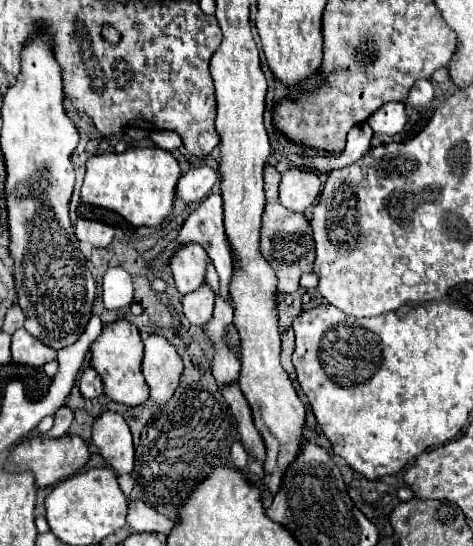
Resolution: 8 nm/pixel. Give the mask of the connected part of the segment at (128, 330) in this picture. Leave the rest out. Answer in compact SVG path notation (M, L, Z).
M117 319L113 323L103 325L103 333L95 343L89 347L91 351L91 367L99 373L103 379L105 395L117 403L125 405L143 405L149 399L147 383L141 375L141 357L143 357L143 341L139 335L139 329L129 323L127 319Z

